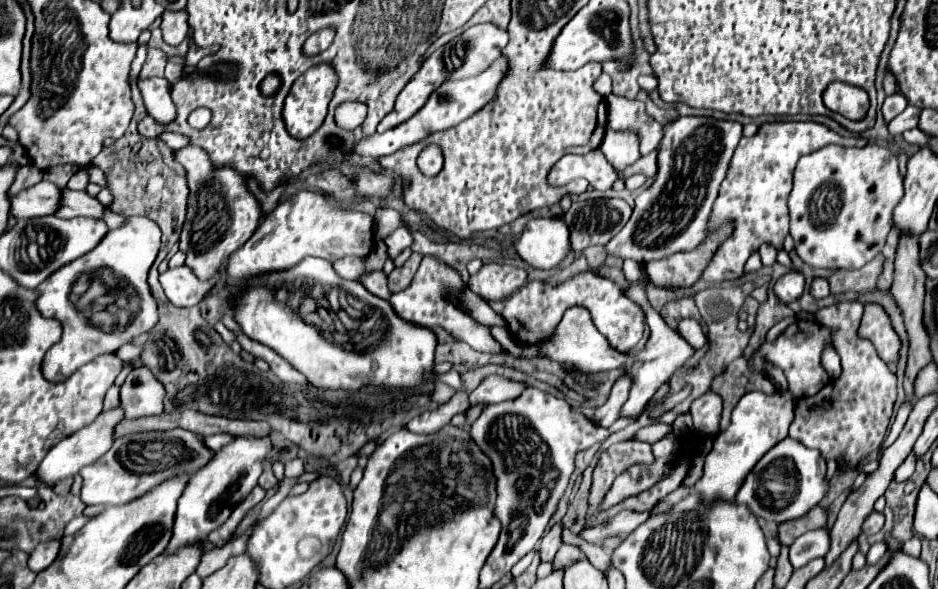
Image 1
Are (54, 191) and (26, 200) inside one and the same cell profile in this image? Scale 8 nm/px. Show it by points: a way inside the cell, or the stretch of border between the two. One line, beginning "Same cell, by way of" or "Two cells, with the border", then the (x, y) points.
Same cell, by way of (40, 191)

